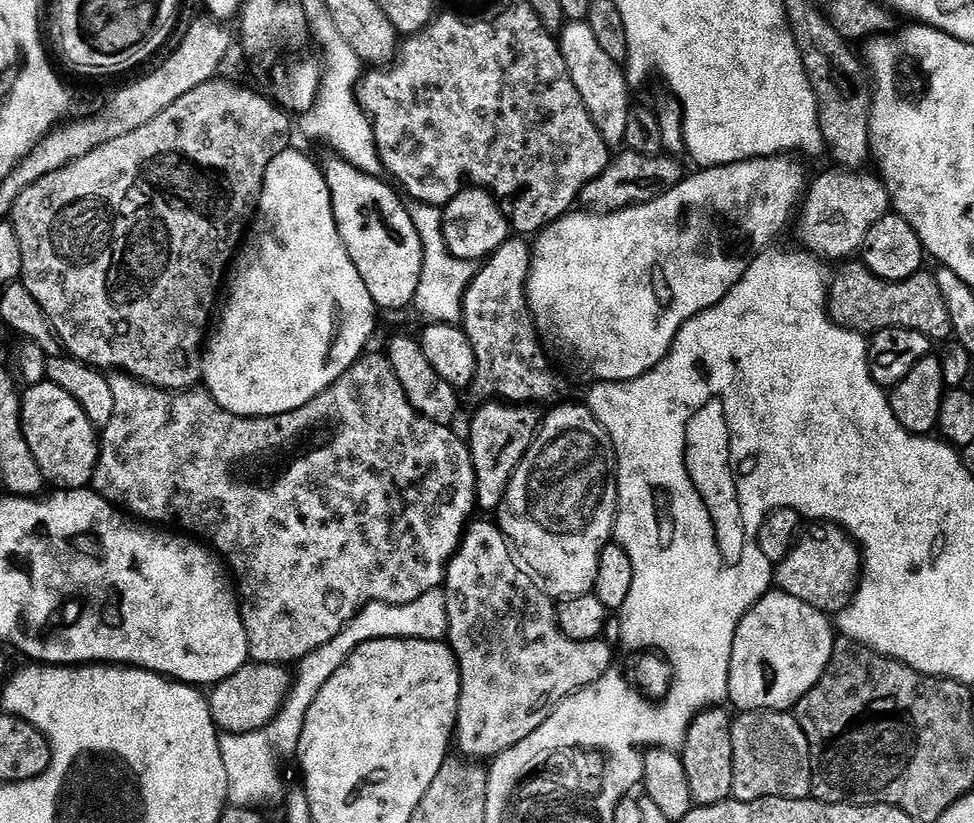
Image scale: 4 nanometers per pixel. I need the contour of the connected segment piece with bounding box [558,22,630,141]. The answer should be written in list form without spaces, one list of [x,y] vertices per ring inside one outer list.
[[[568,22],[558,33],[558,43],[566,58],[566,66],[574,78],[574,86],[578,86],[578,94],[582,94],[582,102],[586,102],[586,110],[594,118],[602,138],[611,141],[612,136],[619,137],[626,130],[626,122],[630,105],[628,91],[630,85],[623,67],[616,65],[616,60],[600,45],[594,29],[588,22]]]

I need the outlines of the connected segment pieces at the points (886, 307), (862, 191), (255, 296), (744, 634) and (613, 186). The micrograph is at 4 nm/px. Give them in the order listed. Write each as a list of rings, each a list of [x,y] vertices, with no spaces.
[[[863,263],[847,264],[843,265],[845,268],[840,277],[837,280],[833,279],[830,284],[828,309],[837,324],[843,324],[844,327],[851,328],[853,332],[865,334],[875,334],[881,332],[883,328],[909,328],[915,332],[921,332],[933,342],[944,342],[952,336],[950,310],[946,310],[946,302],[942,302],[942,290],[938,290],[938,282],[931,271],[921,270],[916,275],[897,282],[878,278],[864,267]]]
[[[835,170],[836,172],[828,172],[824,175],[822,175],[812,186],[810,186],[810,189],[807,191],[806,194],[806,200],[808,196],[808,206],[804,210],[804,240],[807,245],[807,247],[817,255],[820,255],[821,257],[827,258],[829,256],[832,260],[840,260],[843,261],[845,258],[843,256],[848,256],[851,254],[851,252],[859,253],[861,249],[864,247],[864,243],[866,242],[866,234],[870,230],[870,226],[874,226],[874,222],[878,222],[881,218],[884,216],[889,215],[890,212],[890,197],[888,194],[888,187],[884,184],[883,179],[875,171],[868,172],[869,170]]]
[[[289,150],[280,152],[270,162],[266,170],[266,178],[260,195],[260,206],[256,209],[256,215],[234,257],[234,263],[230,268],[230,283],[226,288],[226,295],[222,300],[224,313],[220,316],[220,325],[215,325],[214,331],[207,337],[204,354],[203,387],[208,395],[223,406],[227,412],[233,412],[239,416],[277,416],[298,410],[298,406],[306,406],[310,398],[322,394],[332,385],[352,363],[365,355],[368,339],[376,328],[376,315],[378,309],[370,298],[370,290],[366,290],[366,282],[362,282],[362,274],[358,274],[358,266],[350,258],[346,246],[340,237],[340,231],[334,218],[332,209],[332,195],[330,186],[326,182],[324,173],[319,163],[315,164],[308,156],[300,152]]]
[[[769,590],[740,619],[730,658],[728,700],[740,712],[786,712],[822,678],[838,636],[827,615],[779,590]]]
[[[621,151],[621,156],[611,161],[608,168],[594,182],[590,182],[580,191],[579,203],[592,214],[619,212],[622,208],[630,208],[633,204],[645,204],[648,200],[658,198],[667,192],[669,187],[677,183],[681,175],[675,159],[661,154],[654,157]]]

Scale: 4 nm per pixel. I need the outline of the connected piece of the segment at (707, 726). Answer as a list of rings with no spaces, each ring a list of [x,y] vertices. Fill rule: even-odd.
[[[713,706],[697,712],[688,727],[682,745],[682,759],[686,766],[686,782],[690,782],[693,805],[721,804],[731,797],[734,786],[733,719],[733,713],[727,707]]]

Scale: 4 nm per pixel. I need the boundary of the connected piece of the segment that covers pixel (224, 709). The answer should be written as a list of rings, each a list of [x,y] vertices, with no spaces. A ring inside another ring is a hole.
[[[243,664],[230,678],[221,680],[211,689],[207,697],[212,711],[212,720],[221,733],[242,735],[267,729],[280,713],[281,706],[288,696],[293,677],[287,667],[278,664]]]

